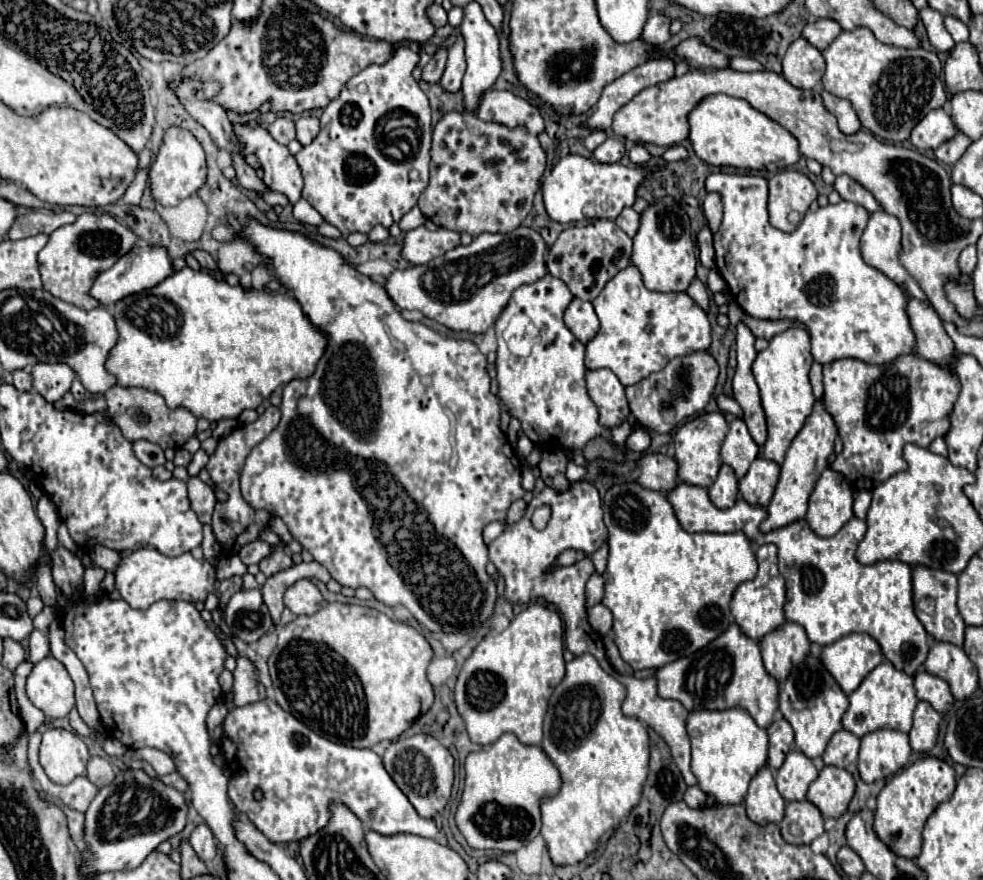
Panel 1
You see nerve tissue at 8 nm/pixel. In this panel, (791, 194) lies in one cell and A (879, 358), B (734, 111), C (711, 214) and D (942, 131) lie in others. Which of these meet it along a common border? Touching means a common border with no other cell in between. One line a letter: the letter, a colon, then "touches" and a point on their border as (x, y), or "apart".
A: touches (785, 231)
B: touches (781, 169)
C: apart
D: apart

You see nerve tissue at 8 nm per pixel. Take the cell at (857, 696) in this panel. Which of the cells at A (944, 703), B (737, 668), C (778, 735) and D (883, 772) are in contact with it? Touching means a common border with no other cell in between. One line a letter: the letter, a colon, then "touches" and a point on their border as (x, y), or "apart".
A: touches (915, 690)
B: apart
C: apart
D: touches (885, 728)

